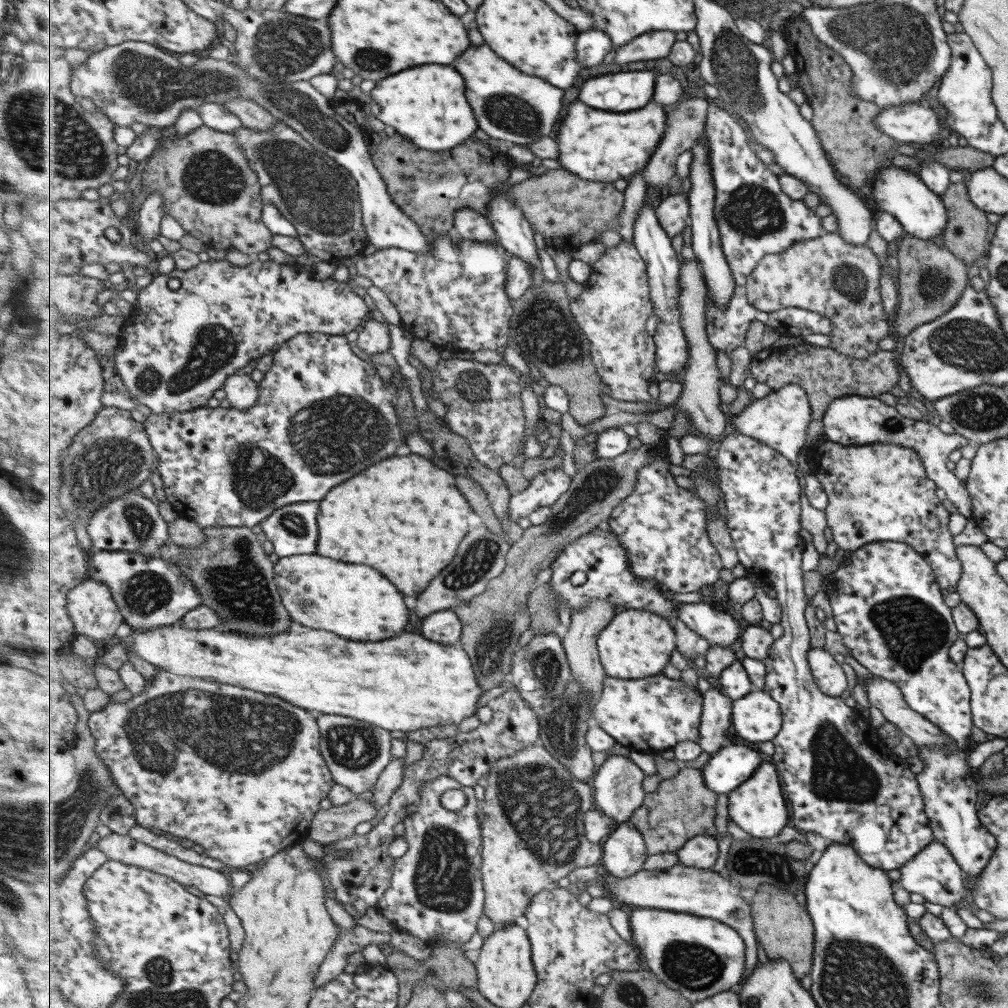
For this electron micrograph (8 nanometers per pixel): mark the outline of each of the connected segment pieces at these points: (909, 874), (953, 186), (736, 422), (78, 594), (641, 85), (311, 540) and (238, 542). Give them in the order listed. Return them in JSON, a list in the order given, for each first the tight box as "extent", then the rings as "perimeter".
[{"extent":[899,837,965,907],"perimeter":[[[935,837],[927,843],[917,854],[914,854],[907,862],[899,868],[899,885],[907,892],[919,894],[925,901],[940,904],[944,907],[957,907],[963,905],[965,887],[961,878],[961,869],[947,850],[947,847]]]},{"extent":[939,181,988,268],"perimeter":[[[965,181],[949,183],[939,198],[943,203],[945,213],[947,213],[947,224],[945,224],[945,230],[942,234],[944,246],[947,247],[948,251],[951,251],[951,254],[957,260],[965,262],[965,266],[970,268],[977,259],[983,256],[983,252],[987,248],[985,235],[988,222],[985,214],[971,204],[968,199]]]},{"extent":[730,384,811,464],"perimeter":[[[788,384],[779,390],[773,390],[765,398],[753,399],[738,415],[730,418],[730,429],[764,442],[796,464],[807,440],[807,424],[811,418],[809,403],[807,391],[802,386]]]},{"extent":[68,578,124,642],"perimeter":[[[88,578],[68,594],[70,617],[77,634],[89,636],[93,642],[111,642],[117,636],[124,616],[107,584]]]},{"extent":[579,70,658,112],"perimeter":[[[650,70],[621,71],[589,78],[581,86],[579,100],[591,108],[631,112],[647,106],[655,94],[658,72]]]},{"extent":[262,501,320,558],"perimeter":[[[320,501],[298,502],[276,510],[262,522],[279,558],[317,552],[319,508]]]},{"extent":[161,526,298,636],"perimeter":[[[218,526],[204,529],[206,544],[187,548],[167,544],[161,558],[174,562],[195,585],[203,605],[212,608],[222,620],[219,630],[253,636],[281,634],[298,629],[284,605],[269,554],[263,550],[257,534],[246,526]]]}]

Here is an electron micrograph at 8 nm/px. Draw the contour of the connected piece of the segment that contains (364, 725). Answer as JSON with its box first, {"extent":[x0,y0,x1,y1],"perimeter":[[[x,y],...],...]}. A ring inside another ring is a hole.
{"extent":[318,714,394,794],"perimeter":[[[335,714],[318,715],[318,724],[322,730],[323,758],[330,766],[336,783],[346,786],[355,794],[372,791],[378,784],[385,766],[394,759],[391,731],[355,718]]]}

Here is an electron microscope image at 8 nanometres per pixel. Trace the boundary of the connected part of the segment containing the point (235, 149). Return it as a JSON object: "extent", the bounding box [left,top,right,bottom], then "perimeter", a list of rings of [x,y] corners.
{"extent":[140,124,275,255],"perimeter":[[[205,124],[186,135],[177,135],[172,130],[163,129],[159,144],[142,172],[140,184],[144,186],[147,196],[161,193],[165,198],[165,213],[173,217],[186,233],[200,239],[208,248],[235,249],[255,255],[275,246],[274,234],[262,220],[262,183],[233,133],[219,132]]]}

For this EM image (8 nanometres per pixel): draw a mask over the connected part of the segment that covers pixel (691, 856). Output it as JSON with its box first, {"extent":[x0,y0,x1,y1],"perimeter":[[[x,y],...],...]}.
{"extent":[677,835,719,870],"perimeter":[[[709,835],[694,836],[677,854],[684,865],[711,870],[719,858],[719,838]]]}

